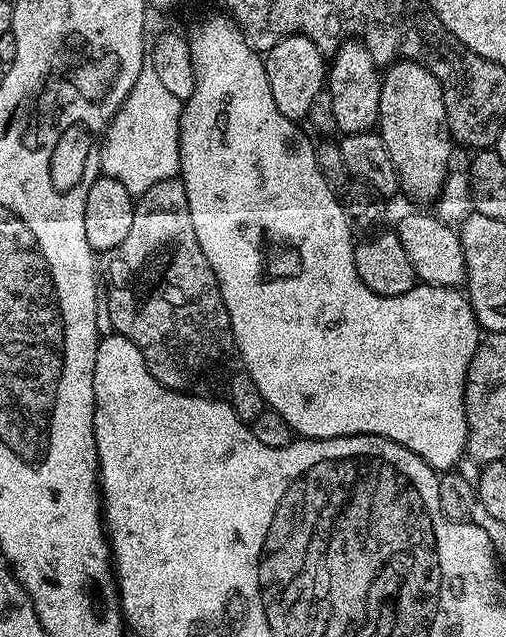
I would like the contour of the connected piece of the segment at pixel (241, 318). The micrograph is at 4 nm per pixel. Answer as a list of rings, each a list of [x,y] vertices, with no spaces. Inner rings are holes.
[[[230,17],[224,18],[207,18],[192,34],[189,34],[191,44],[191,59],[193,60],[193,68],[195,69],[195,87],[193,92],[182,103],[183,114],[179,117],[179,174],[185,184],[185,192],[189,196],[189,216],[193,216],[193,232],[197,232],[197,244],[201,244],[201,252],[205,252],[205,260],[209,260],[209,264],[213,268],[213,272],[217,276],[217,284],[221,288],[221,296],[225,300],[225,308],[231,317],[231,337],[233,339],[234,349],[239,349],[239,354],[243,357],[246,373],[251,375],[251,379],[257,384],[257,388],[261,388],[261,396],[264,403],[270,409],[276,410],[281,416],[285,416],[285,420],[289,420],[292,431],[296,435],[304,438],[344,438],[350,434],[376,434],[382,438],[393,440],[397,444],[401,444],[405,448],[409,448],[417,456],[421,456],[421,460],[425,460],[435,469],[436,472],[454,471],[459,465],[459,457],[464,457],[467,449],[467,413],[465,412],[465,380],[467,379],[467,369],[475,355],[475,349],[481,341],[481,327],[477,319],[475,319],[475,311],[471,309],[468,299],[465,297],[462,289],[453,286],[429,286],[426,284],[417,284],[409,292],[405,292],[401,296],[393,296],[392,298],[382,298],[379,294],[374,294],[369,288],[365,288],[365,284],[361,280],[361,276],[357,276],[357,264],[355,263],[355,247],[356,243],[351,242],[353,239],[353,231],[349,228],[349,224],[345,220],[345,212],[343,211],[343,203],[340,195],[335,195],[332,183],[325,180],[325,176],[317,168],[316,147],[311,144],[310,140],[299,131],[300,123],[293,118],[286,118],[281,112],[281,108],[277,108],[277,100],[273,100],[273,88],[269,88],[269,76],[267,75],[267,67],[264,59],[261,57],[260,51],[254,50],[251,43],[243,37],[238,25]]]

